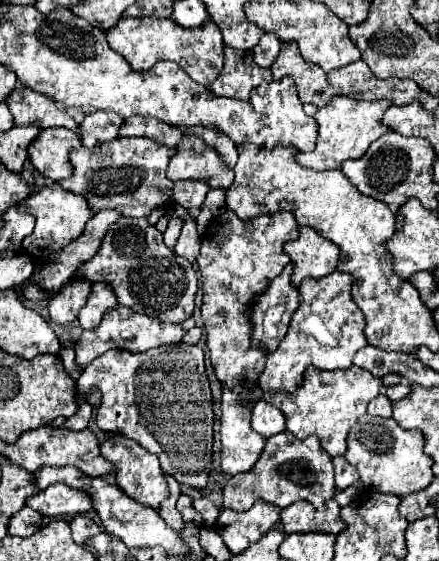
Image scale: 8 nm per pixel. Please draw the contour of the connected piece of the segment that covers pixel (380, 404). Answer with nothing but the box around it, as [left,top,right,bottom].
[368,395,392,417]

